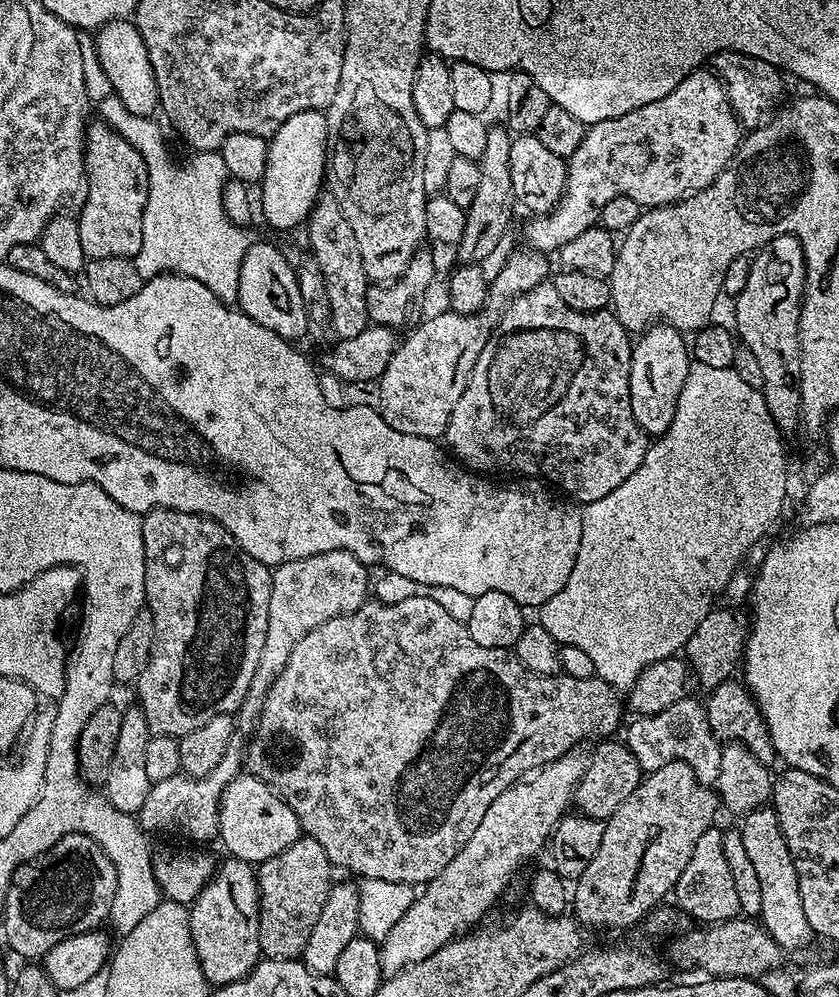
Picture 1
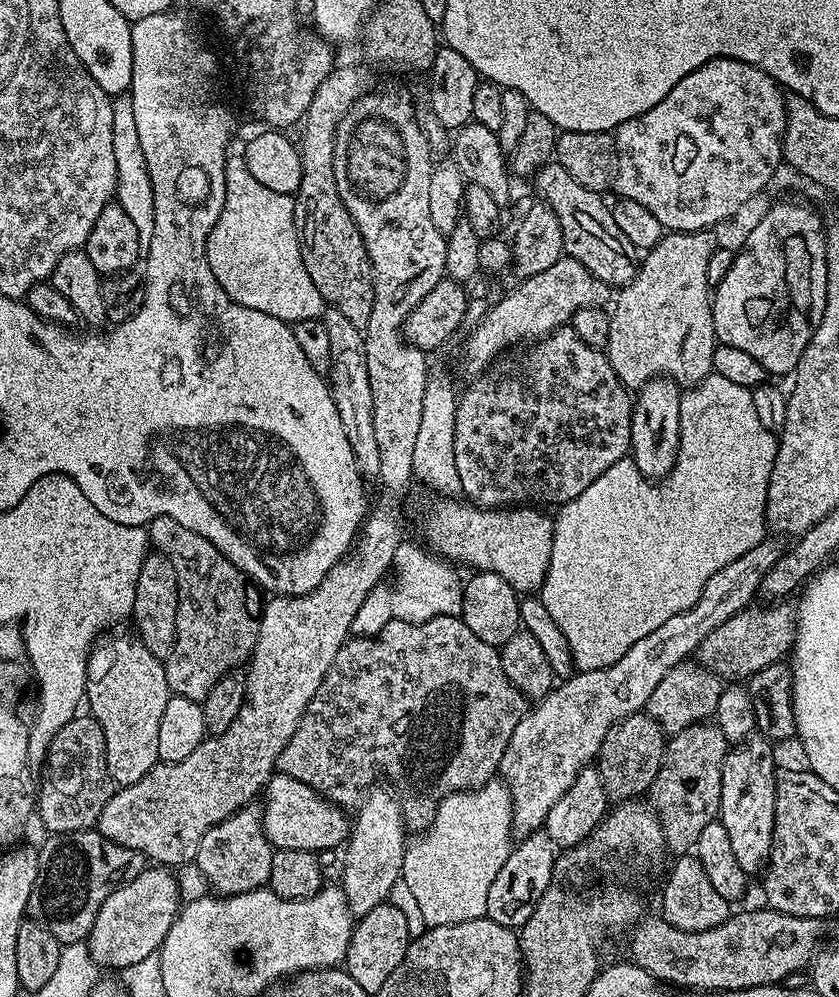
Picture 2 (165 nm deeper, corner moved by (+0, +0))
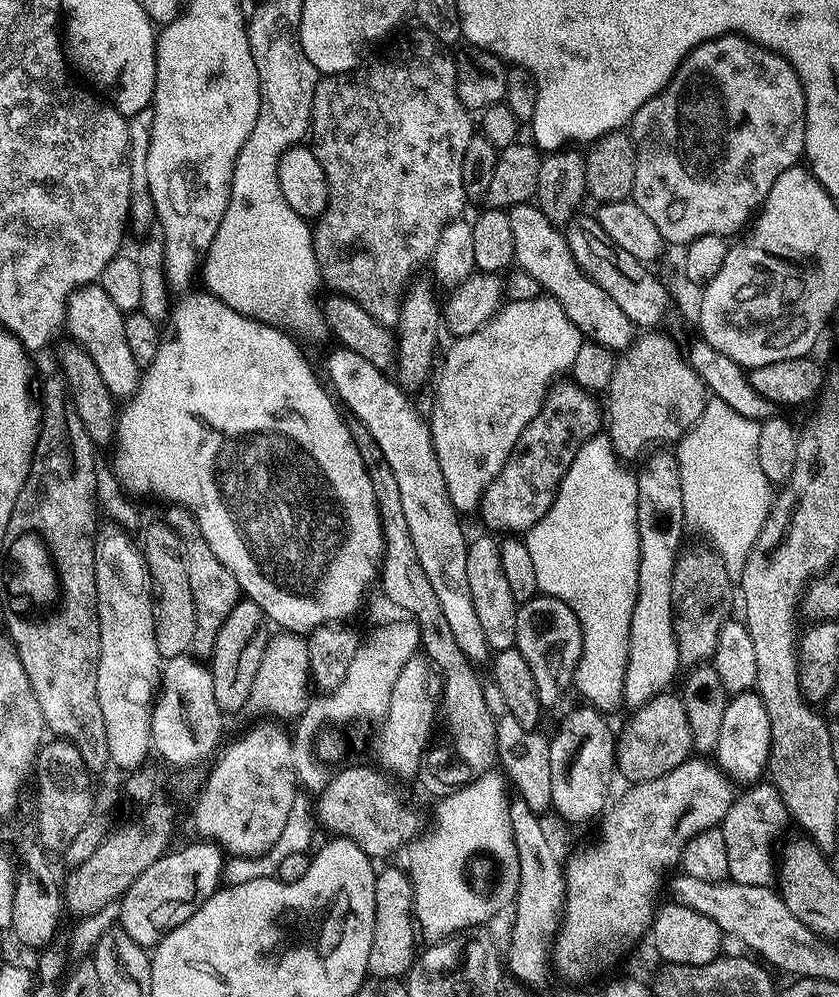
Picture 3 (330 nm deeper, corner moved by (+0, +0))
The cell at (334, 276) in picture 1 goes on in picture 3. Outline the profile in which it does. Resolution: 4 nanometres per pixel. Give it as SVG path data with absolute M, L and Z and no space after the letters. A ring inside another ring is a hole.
M419 34L408 44L405 56L396 56L393 60L380 60L377 64L365 63L351 72L339 72L336 76L324 76L314 90L312 103L312 123L310 125L310 147L312 153L322 162L322 174L326 174L328 183L328 201L326 210L316 217L312 228L312 245L318 262L320 279L329 293L344 296L352 300L366 312L374 322L385 326L400 323L400 301L413 279L416 267L427 261L438 246L438 238L444 227L461 215L464 208L464 188L466 182L462 178L462 154L466 154L466 146L474 134L474 120L469 109L462 106L456 90L456 62L453 53L433 36Z

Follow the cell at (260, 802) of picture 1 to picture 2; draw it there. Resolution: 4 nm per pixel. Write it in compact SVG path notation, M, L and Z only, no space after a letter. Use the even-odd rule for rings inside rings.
M273 774L265 784L262 793L262 819L264 836L272 843L273 849L306 850L324 854L327 848L339 849L350 835L350 820L345 809L319 796L306 782L283 774Z

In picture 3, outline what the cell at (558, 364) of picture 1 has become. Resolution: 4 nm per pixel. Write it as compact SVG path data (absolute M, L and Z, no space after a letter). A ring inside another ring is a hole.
M556 382L553 383L552 387L548 390L548 396L544 399L544 405L538 410L538 414L535 418L530 422L530 426L526 426L526 430L522 430L522 434L518 438L518 442L516 443L515 450L510 454L510 458L507 462L502 466L502 470L497 474L492 482L488 486L486 486L486 490L482 494L482 498L480 499L480 506L478 509L478 517L480 516L480 520L485 524L485 529L491 530L493 533L501 534L500 532L508 532L504 534L524 534L527 533L529 528L533 528L536 523L538 523L550 510L550 506L554 502L554 498L558 494L558 490L560 489L560 483L562 482L562 478L566 478L566 474L570 470L570 466L574 462L574 458L578 454L578 450L580 447L587 442L591 436L597 435L601 431L602 428L602 404L600 404L595 395L593 393L588 392L582 385L577 384L575 382L567 382L568 384L560 384L564 382Z

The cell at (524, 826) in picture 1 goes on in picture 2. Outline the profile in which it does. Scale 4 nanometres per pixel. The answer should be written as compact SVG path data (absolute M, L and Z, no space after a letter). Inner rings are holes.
M765 538L753 550L748 550L717 574L711 575L704 583L702 594L698 602L690 610L682 614L674 615L669 621L664 622L658 629L646 634L634 642L633 646L616 663L608 667L602 667L594 671L576 672L567 679L557 683L530 711L527 711L518 726L514 728L514 734L503 752L502 762L498 769L499 777L509 790L512 798L512 828L519 837L541 829L544 825L546 815L550 812L562 794L573 785L574 779L580 771L589 767L589 764L599 755L602 742L606 734L618 722L638 711L643 711L649 702L650 695L654 694L655 687L662 682L662 678L669 673L676 664L683 663L694 653L707 634L712 633L726 622L727 618L733 617L735 613L749 607L759 593L762 578L767 570L774 566L781 554L781 547Z

